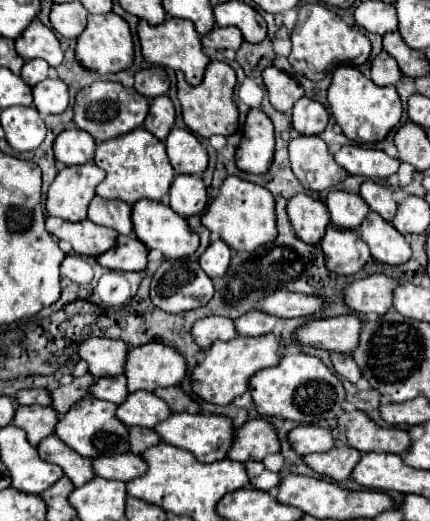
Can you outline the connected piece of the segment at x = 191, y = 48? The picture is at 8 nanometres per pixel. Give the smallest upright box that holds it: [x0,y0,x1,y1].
[138,19,210,85]

